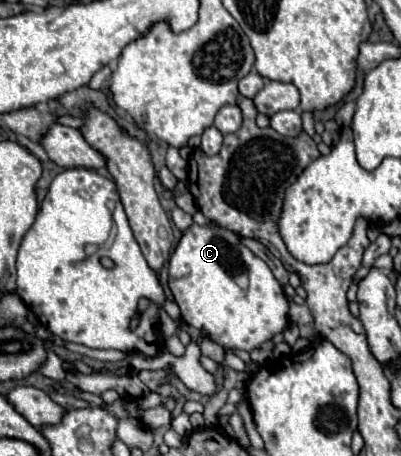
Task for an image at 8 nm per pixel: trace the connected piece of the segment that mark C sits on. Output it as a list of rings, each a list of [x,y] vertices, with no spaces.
[[[194,223],[182,233],[178,249],[174,249],[168,261],[168,285],[172,289],[174,301],[182,311],[182,319],[188,325],[204,331],[206,337],[226,349],[252,351],[272,337],[280,335],[288,325],[288,299],[282,285],[272,275],[270,267],[246,245],[242,245],[240,235],[216,223],[208,223],[204,227]]]

